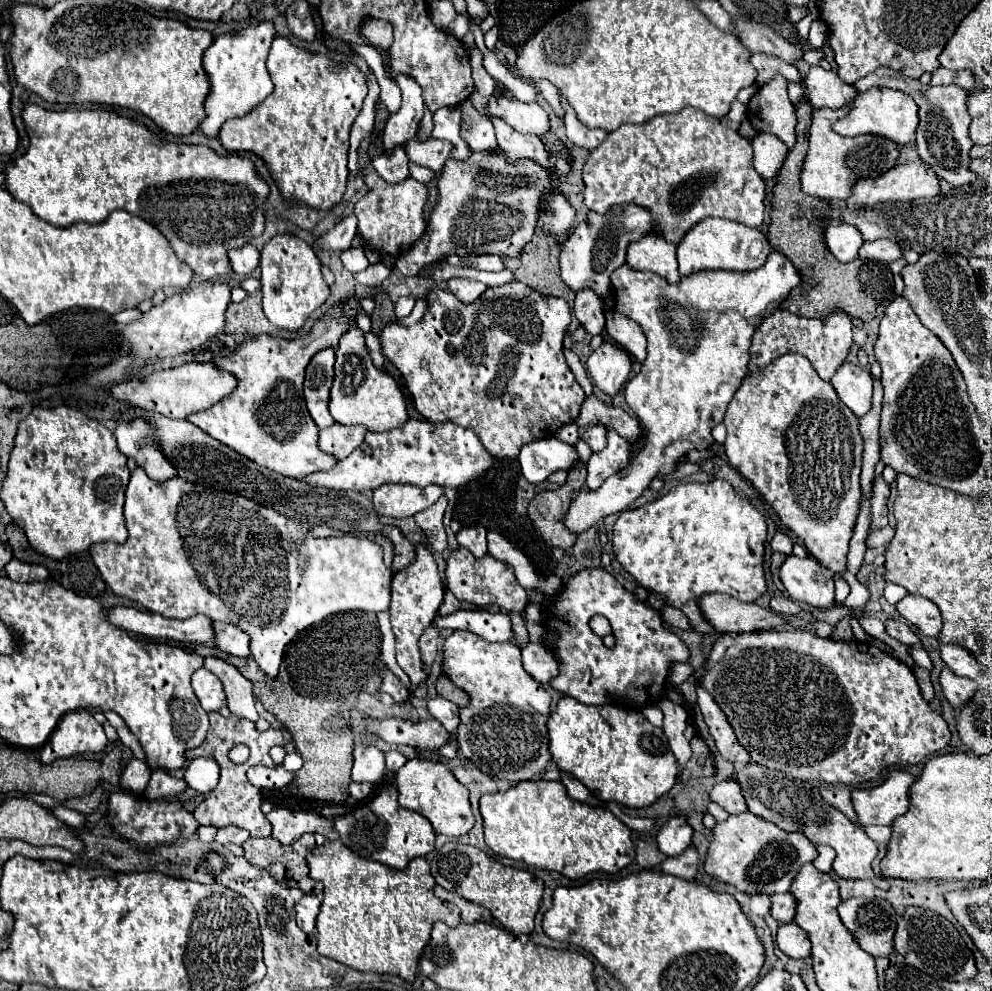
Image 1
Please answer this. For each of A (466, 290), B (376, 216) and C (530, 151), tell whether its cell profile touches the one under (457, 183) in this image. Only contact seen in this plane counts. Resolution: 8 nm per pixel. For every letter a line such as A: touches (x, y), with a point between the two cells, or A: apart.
A: apart
B: touches (416, 242)
C: touches (525, 157)

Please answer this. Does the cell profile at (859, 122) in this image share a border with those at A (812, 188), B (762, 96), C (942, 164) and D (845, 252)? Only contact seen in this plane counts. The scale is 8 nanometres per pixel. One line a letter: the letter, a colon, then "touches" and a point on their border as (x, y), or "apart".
A: touches (861, 134)
B: apart
C: touches (904, 93)
D: apart

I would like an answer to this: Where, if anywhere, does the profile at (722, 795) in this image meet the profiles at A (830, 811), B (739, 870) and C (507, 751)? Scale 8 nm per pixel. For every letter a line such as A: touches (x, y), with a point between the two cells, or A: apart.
A: touches (743, 792)
B: touches (738, 813)
C: apart

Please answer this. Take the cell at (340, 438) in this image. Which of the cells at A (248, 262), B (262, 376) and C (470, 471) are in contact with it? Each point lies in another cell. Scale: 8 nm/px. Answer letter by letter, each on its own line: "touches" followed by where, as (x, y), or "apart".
A: apart
B: touches (324, 450)
C: touches (356, 448)

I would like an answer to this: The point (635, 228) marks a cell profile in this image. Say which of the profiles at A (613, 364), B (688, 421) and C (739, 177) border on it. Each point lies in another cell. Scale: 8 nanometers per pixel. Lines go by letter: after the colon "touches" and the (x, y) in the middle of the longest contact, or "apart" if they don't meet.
A: apart
B: touches (611, 273)
C: touches (627, 204)

